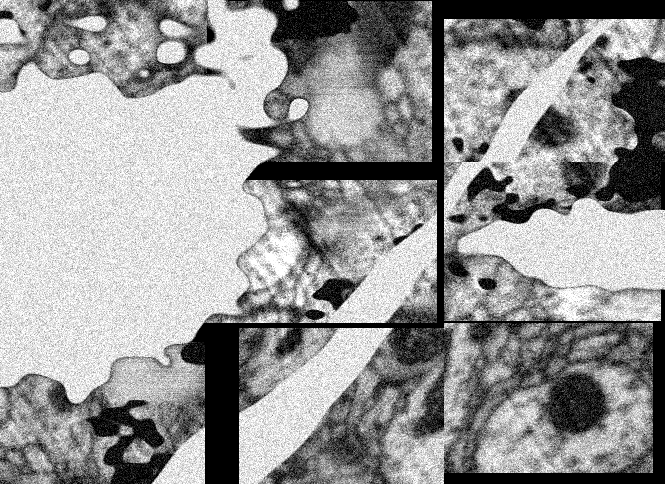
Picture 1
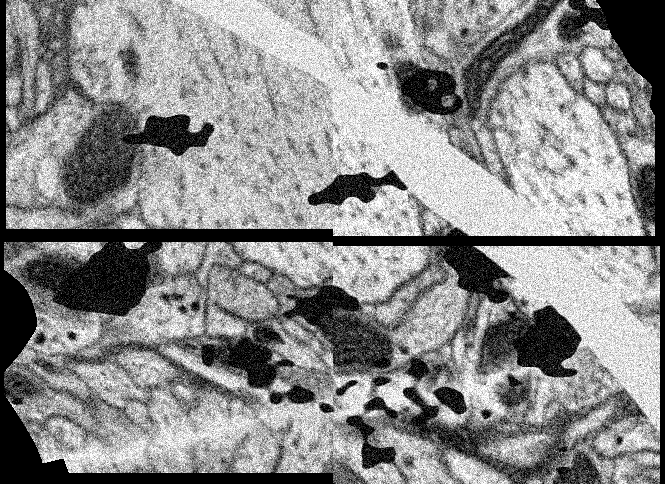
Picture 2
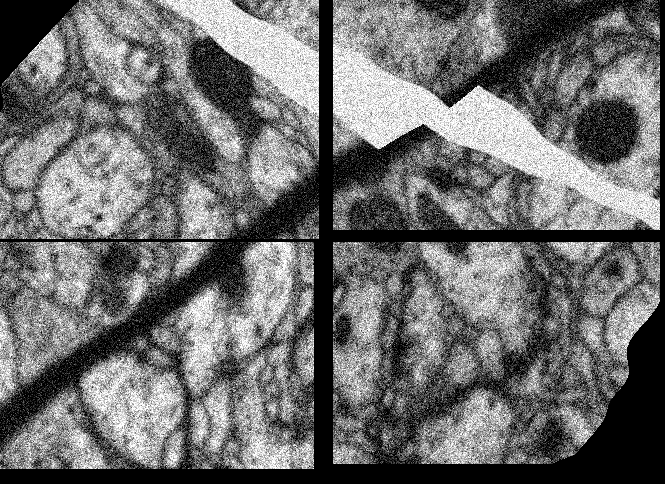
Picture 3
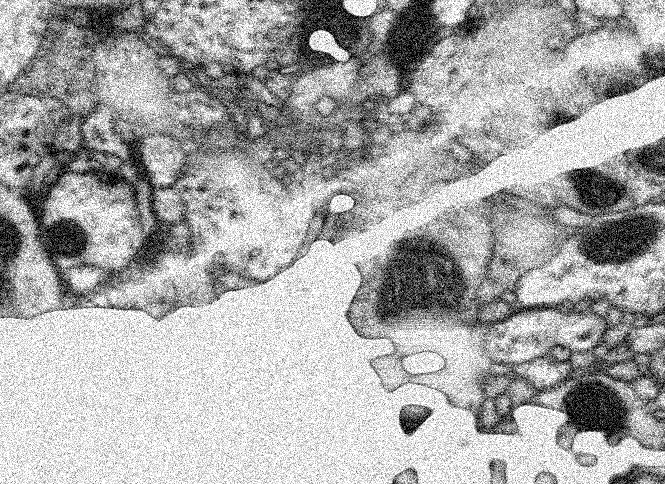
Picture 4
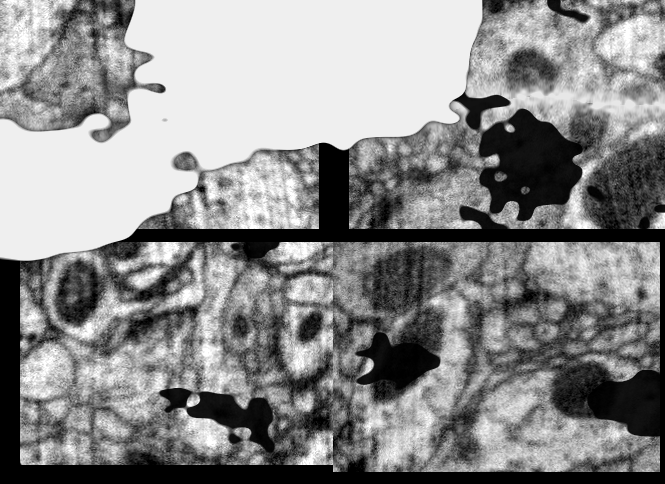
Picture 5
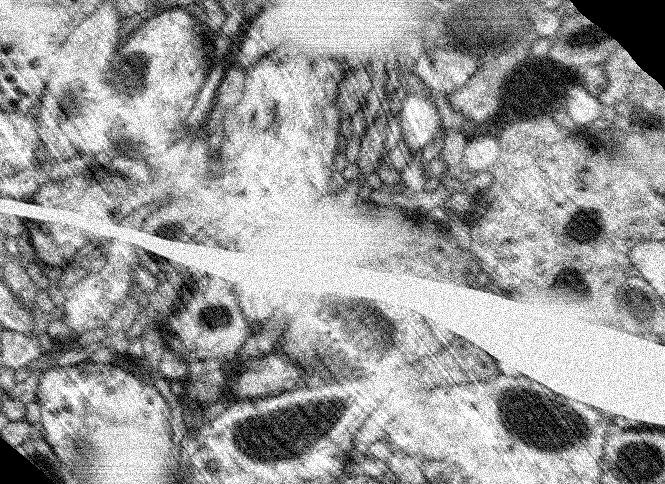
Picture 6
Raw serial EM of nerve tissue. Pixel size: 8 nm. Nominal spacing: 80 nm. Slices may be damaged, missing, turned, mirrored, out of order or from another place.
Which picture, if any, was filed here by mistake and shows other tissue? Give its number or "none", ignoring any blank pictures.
2

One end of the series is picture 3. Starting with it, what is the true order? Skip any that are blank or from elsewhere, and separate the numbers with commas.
3, 1, 5, 6, 4

